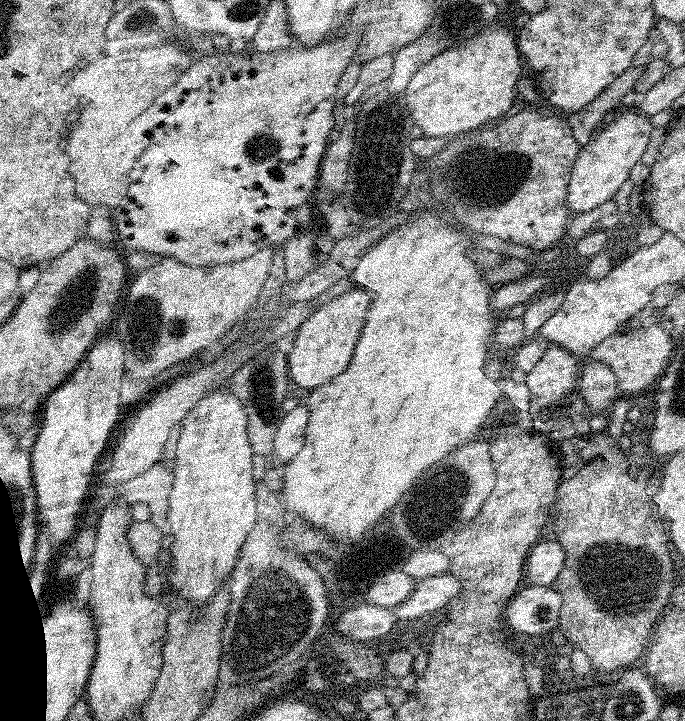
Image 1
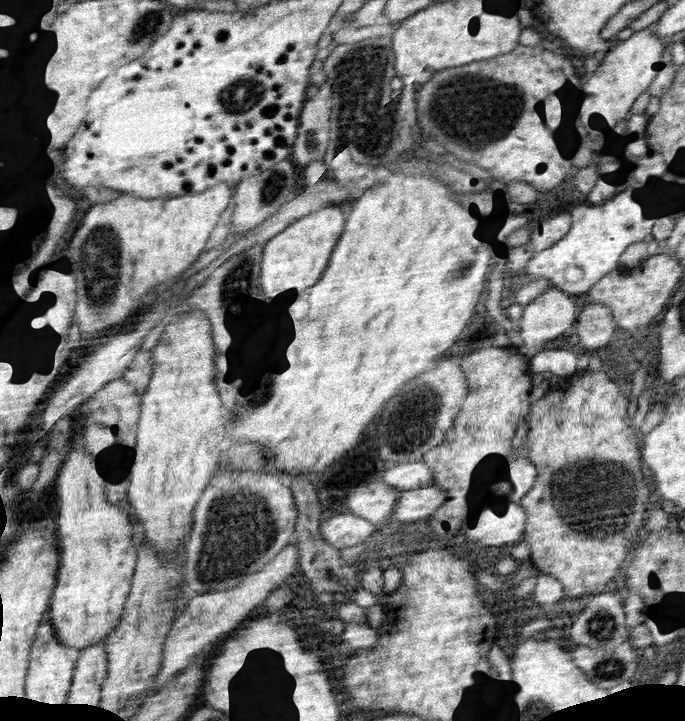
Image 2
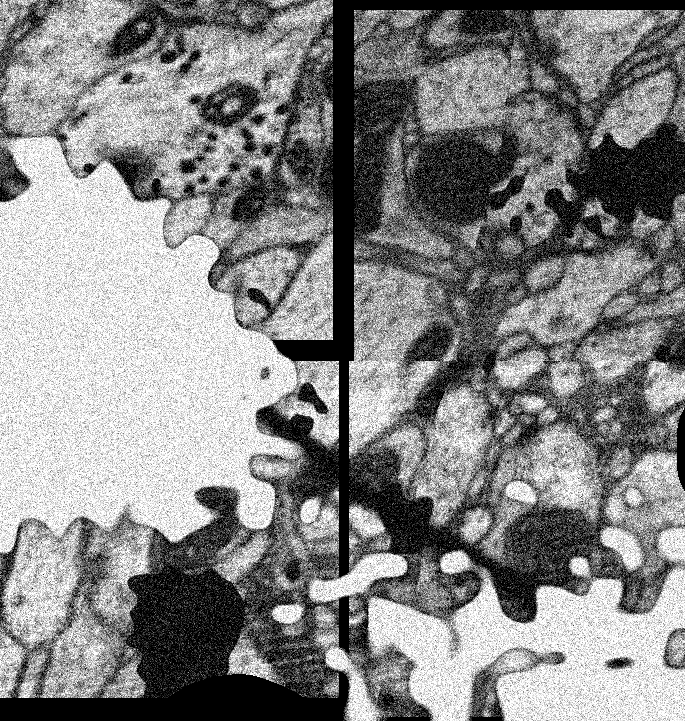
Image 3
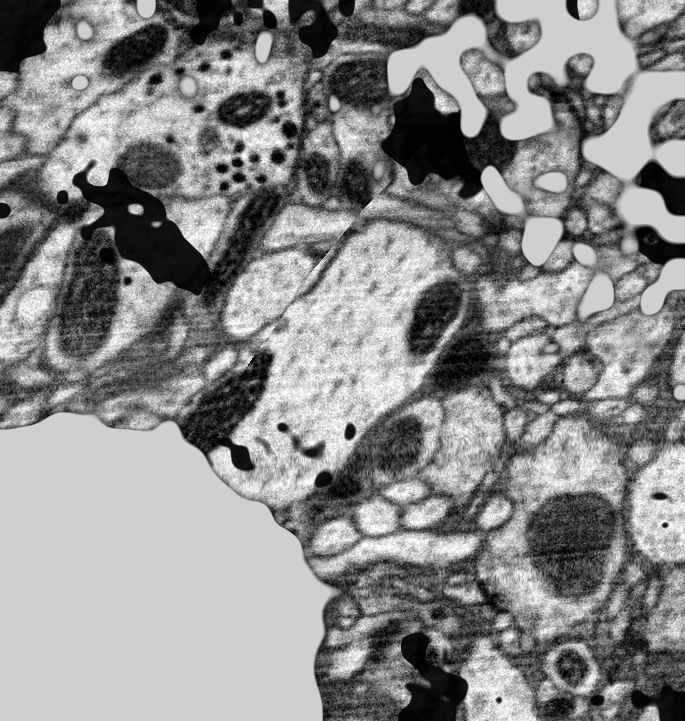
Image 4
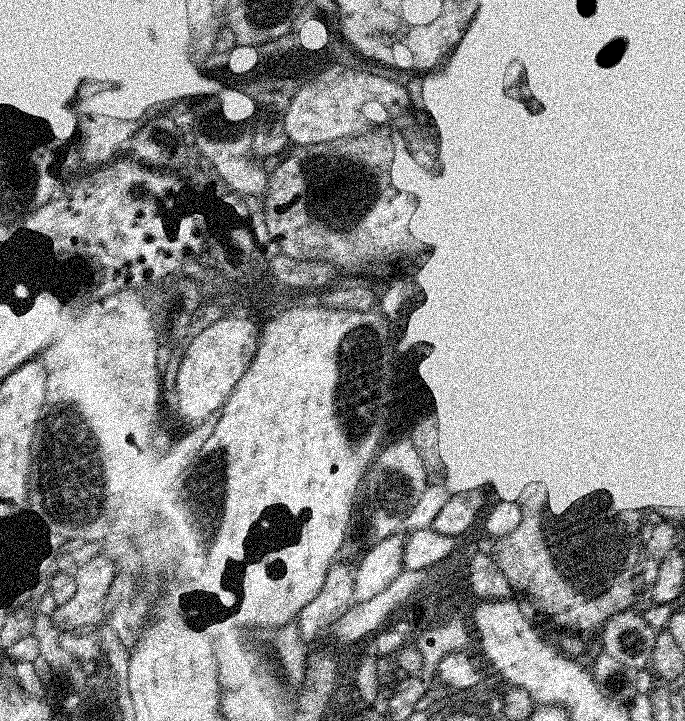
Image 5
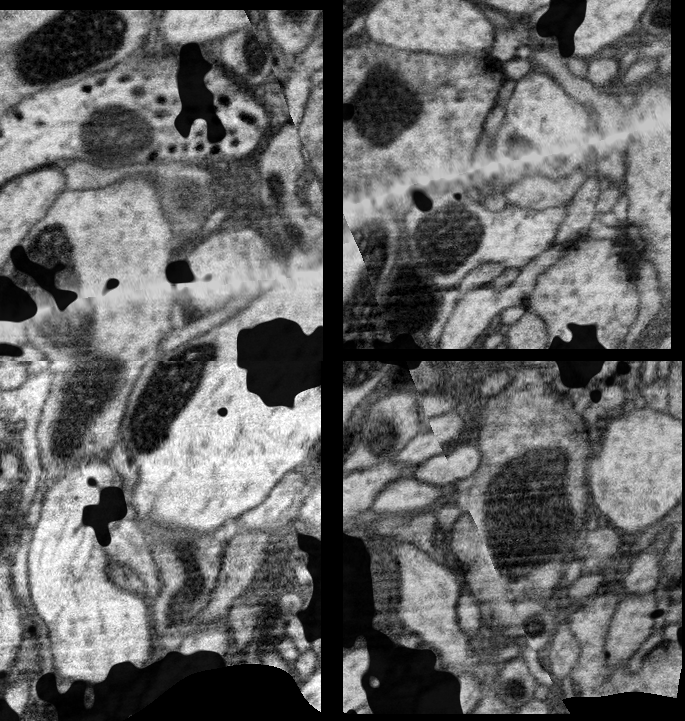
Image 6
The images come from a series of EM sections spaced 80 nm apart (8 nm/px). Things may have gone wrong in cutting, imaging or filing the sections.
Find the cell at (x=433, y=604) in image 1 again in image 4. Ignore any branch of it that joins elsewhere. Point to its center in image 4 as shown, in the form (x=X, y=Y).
(x=433, y=511)

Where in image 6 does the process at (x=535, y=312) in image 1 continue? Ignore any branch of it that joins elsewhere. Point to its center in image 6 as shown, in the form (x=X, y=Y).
(x=534, y=193)

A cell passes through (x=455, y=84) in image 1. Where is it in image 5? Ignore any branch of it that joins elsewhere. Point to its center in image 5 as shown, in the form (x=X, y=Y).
(x=340, y=102)

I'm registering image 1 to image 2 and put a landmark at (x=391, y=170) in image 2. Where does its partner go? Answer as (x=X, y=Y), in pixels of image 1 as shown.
(x=390, y=242)

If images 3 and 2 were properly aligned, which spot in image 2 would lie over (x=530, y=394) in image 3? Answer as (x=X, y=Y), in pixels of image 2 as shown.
(x=559, y=355)

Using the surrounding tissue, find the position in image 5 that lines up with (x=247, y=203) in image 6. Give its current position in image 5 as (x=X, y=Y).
(x=216, y=295)

